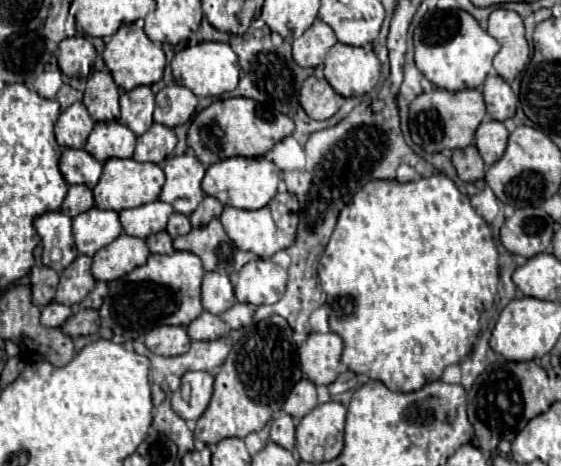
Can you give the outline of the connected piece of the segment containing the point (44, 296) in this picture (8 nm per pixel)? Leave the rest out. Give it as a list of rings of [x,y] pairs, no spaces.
[[[37,246],[35,248],[35,266],[31,270],[31,286],[33,286],[33,304],[43,308],[49,302],[53,302],[55,298],[55,290],[57,290],[57,282],[59,282],[59,274],[53,268],[47,268],[41,262],[41,252],[43,248]]]

